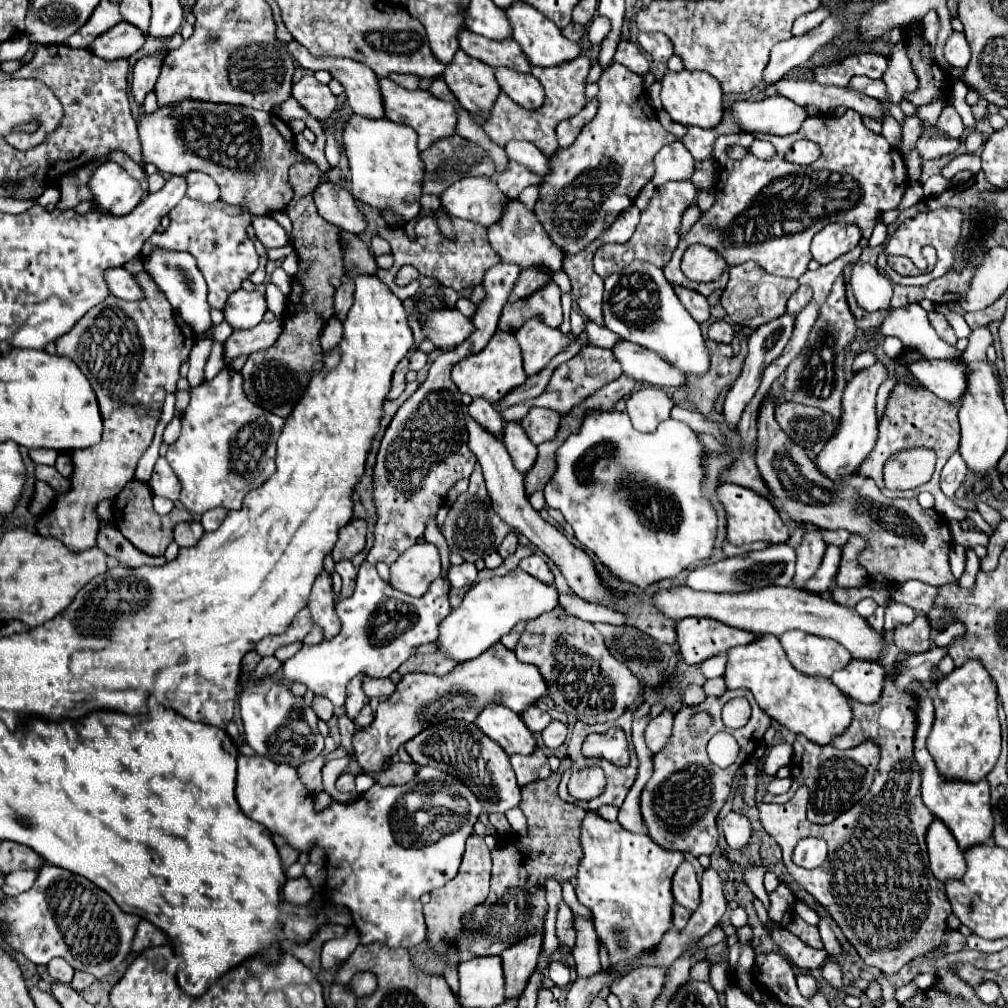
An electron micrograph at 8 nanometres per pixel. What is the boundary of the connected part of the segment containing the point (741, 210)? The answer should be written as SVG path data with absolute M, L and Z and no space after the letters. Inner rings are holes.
M847 110L843 116L809 116L801 130L789 136L779 136L775 142L775 148L779 150L779 156L775 156L773 160L759 160L757 156L753 156L751 152L747 152L745 158L741 160L731 160L727 156L727 146L731 144L741 144L741 146L751 146L755 140L755 136L749 134L729 134L729 136L719 136L713 148L713 158L721 164L721 174L719 174L719 182L715 186L717 198L715 204L711 206L711 210L707 210L693 226L691 230L685 234L685 238L679 242L677 250L673 252L671 262L663 268L665 278L673 284L673 286L681 286L681 288L689 288L695 292L701 292L705 298L711 296L715 290L723 290L727 280L729 280L729 270L723 270L723 274L719 276L717 282L709 282L709 284L697 284L691 282L689 278L685 278L685 274L681 272L681 258L685 254L685 250L693 244L703 244L711 250L715 250L725 262L727 266L737 266L743 264L747 260L759 262L759 266L775 276L787 276L787 278L799 278L805 270L807 264L811 260L811 252L809 252L809 244L811 238L827 224L831 222L843 222L843 224L855 224L859 226L863 238L869 238L873 226L877 224L877 218L887 212L887 210L895 210L899 208L903 194L907 190L905 182L907 182L907 170L905 170L905 162L903 156L897 148L893 148L881 134L871 132L869 128L863 126L861 116L853 110ZM795 140L813 140L815 144L819 144L821 148L821 156L811 164L811 166L797 166L797 164L789 164L785 162L785 150L795 142ZM751 220L751 240L745 240L745 236L749 234L747 230L747 222Z

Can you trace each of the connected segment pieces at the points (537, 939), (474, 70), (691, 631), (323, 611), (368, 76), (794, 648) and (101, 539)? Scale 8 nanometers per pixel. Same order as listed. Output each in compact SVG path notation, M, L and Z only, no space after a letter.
M533 932L525 940L521 940L521 944L513 944L513 948L507 948L501 954L509 998L517 998L523 992L529 974L533 974L537 966L541 944L543 944L543 934Z
M457 52L453 62L447 64L443 78L455 94L461 108L469 110L479 120L487 120L489 112L501 92L495 70L481 60L473 60L465 52Z
M683 618L677 622L677 646L687 664L701 664L711 656L727 654L729 648L751 644L757 636L711 618Z
M321 572L317 576L311 596L309 596L309 610L313 616L313 622L323 630L325 640L331 640L341 630L341 622L335 614L335 596L331 590L331 576L327 572Z
M295 40L289 42L289 52L291 56L307 70L327 70L335 80L339 80L345 88L345 94L349 98L349 104L353 108L355 114L361 114L361 116L369 116L369 118L385 118L385 108L383 108L383 96L381 96L381 90L379 90L379 78L371 72L369 66L365 64L359 64L355 60L349 60L349 58L315 58L309 54L309 50L301 44L297 44Z
M791 630L779 636L779 642L789 662L805 676L831 678L833 672L849 664L851 654L829 638L819 638L801 630Z
M101 524L99 536L97 536L97 548L101 548L107 556L117 558L123 566L129 566L129 568L139 568L143 564L149 564L149 566L165 564L163 556L149 556L139 552L113 524Z

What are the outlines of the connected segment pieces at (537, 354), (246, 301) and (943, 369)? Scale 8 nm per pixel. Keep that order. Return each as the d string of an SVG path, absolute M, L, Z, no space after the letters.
M539 316L529 318L515 332L515 338L519 340L519 346L523 350L523 364L527 376L541 372L541 368L571 342L569 338L565 338L565 334L561 334L561 330L549 328Z
M237 290L227 300L225 320L233 326L233 330L253 328L263 320L265 312L267 312L267 300L263 292Z
M921 360L909 366L909 372L935 396L957 404L965 392L965 364L953 360Z

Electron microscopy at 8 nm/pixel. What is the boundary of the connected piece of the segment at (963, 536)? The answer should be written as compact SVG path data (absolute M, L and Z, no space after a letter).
M957 520L949 522L949 530L954 544L956 543L966 548L974 548L977 545L988 547L989 536L987 534L983 534L979 530L963 530Z

